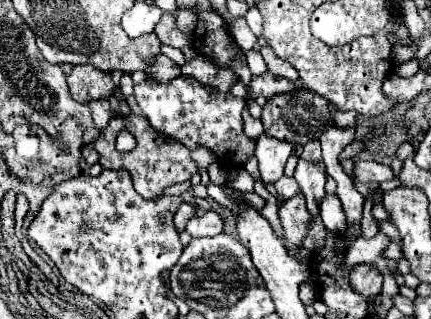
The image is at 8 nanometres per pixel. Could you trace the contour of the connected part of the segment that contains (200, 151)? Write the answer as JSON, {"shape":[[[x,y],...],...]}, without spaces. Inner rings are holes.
{"shape":[[[197,147],[195,150],[191,151],[191,155],[198,165],[201,184],[207,186],[210,182],[207,168],[210,163],[216,160],[216,155],[214,155],[209,149],[206,149],[206,147]]]}

